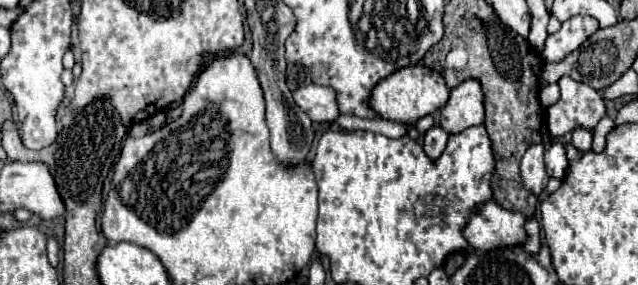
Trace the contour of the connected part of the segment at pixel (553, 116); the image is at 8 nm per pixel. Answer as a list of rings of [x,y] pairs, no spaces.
[[[562,76],[558,80],[562,98],[548,108],[546,126],[550,130],[550,138],[564,136],[578,126],[594,130],[598,120],[606,114],[606,104],[602,94],[594,88],[572,80],[570,76]]]

